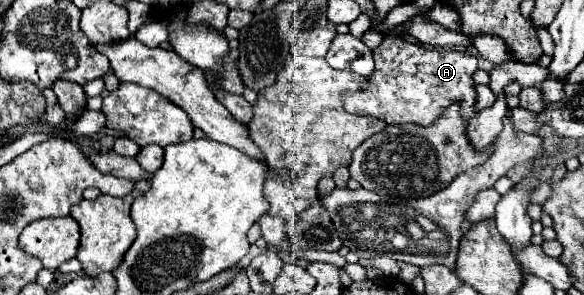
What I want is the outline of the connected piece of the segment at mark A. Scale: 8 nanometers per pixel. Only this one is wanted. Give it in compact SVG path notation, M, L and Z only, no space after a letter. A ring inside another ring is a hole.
M384 33L384 41L376 49L372 49L372 57L374 73L366 77L366 87L344 99L348 113L370 115L382 119L388 125L430 125L452 103L460 103L462 117L466 121L478 113L478 109L474 107L476 89L472 79L474 71L478 69L474 55L454 49L434 49L428 45L410 43L402 35Z

